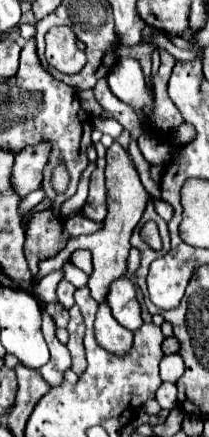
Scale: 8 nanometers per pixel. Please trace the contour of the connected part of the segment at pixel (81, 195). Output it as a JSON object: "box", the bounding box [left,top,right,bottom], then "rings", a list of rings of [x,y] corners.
{"box":[61,163,96,218],"rings":[[[89,163],[87,168],[83,171],[80,177],[77,192],[70,199],[64,202],[61,207],[62,217],[68,218],[75,215],[86,203],[90,177],[95,168],[96,165],[94,163]]]}

